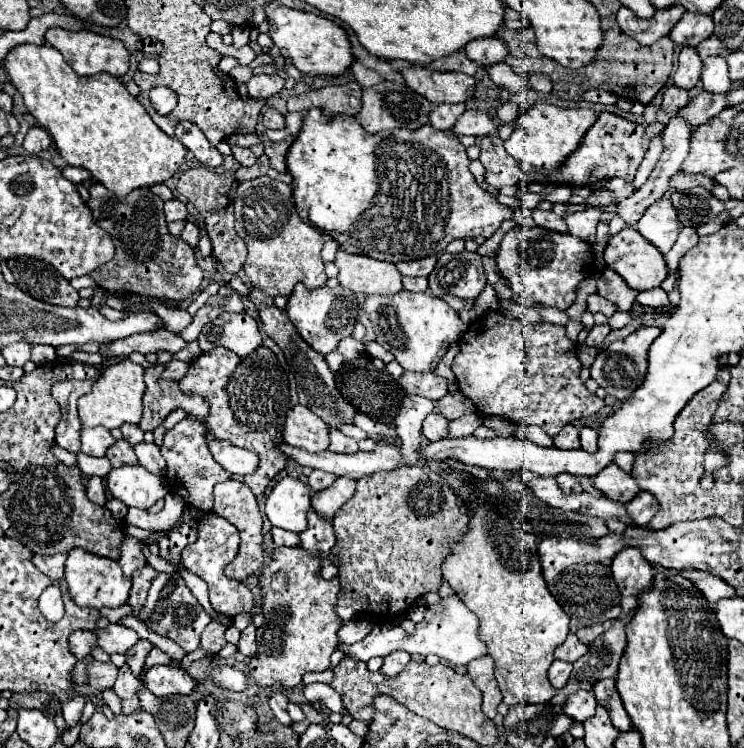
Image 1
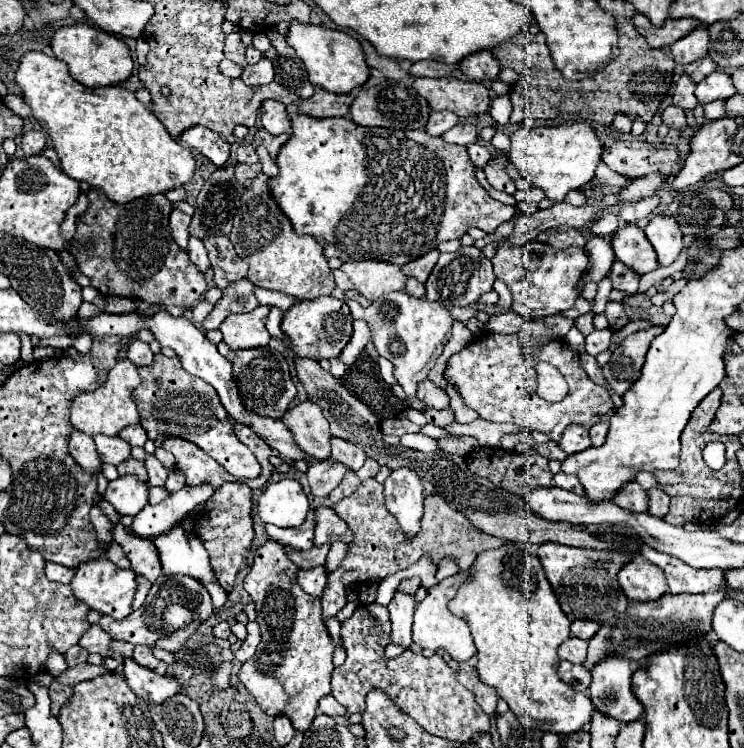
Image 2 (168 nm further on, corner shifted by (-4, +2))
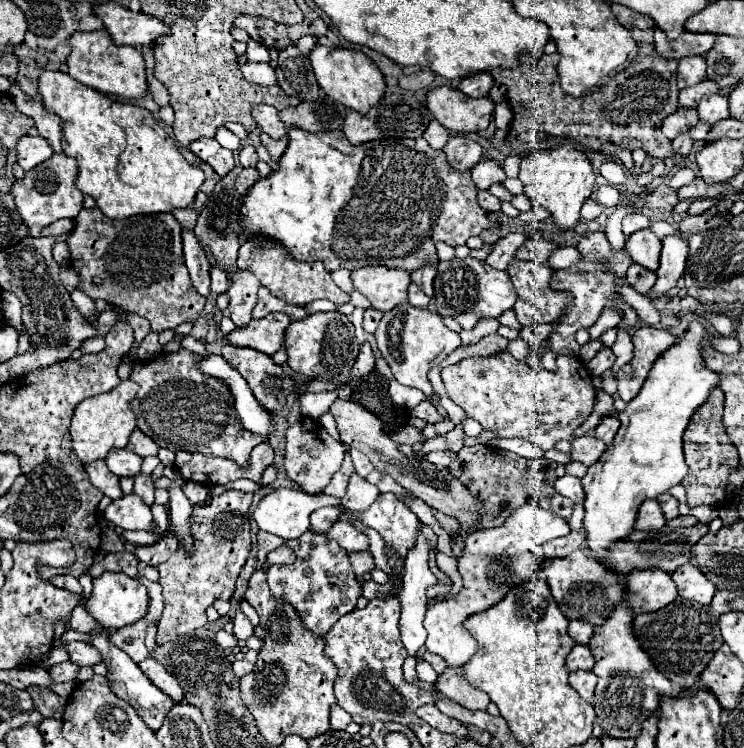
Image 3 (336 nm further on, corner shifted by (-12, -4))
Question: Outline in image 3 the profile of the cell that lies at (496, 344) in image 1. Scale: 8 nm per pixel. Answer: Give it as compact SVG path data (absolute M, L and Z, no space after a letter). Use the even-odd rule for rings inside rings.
M498 352L494 356L472 356L464 358L458 364L452 364L442 370L442 382L452 402L456 402L468 418L474 418L482 424L484 430L496 432L500 438L524 438L542 450L550 450L558 440L572 440L574 430L592 414L596 392L590 384L590 372L576 356L558 356L556 370L530 368L526 362L512 358L510 352Z

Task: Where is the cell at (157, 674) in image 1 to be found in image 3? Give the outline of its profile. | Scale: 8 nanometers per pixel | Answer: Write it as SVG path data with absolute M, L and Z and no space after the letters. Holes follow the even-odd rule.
M92 630L92 638L90 638L88 642L90 642L94 648L98 648L98 652L102 654L102 662L104 662L106 668L108 668L106 678L108 678L108 682L110 682L112 692L114 692L116 696L120 696L122 700L126 700L132 708L136 708L138 716L140 716L144 722L148 722L148 728L152 728L154 732L158 732L160 726L162 726L162 720L166 718L166 714L168 714L168 710L174 706L174 702L168 700L168 696L166 696L164 692L160 692L160 688L156 688L156 686L144 676L144 672L138 668L136 662L132 662L132 658L130 658L126 652L122 652L118 646L114 646L114 644L110 642L110 636L108 636L106 632L96 632L96 630Z

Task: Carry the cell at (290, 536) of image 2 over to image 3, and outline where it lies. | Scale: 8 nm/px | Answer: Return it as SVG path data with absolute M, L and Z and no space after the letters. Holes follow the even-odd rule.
M328 506L328 508L318 508L312 514L312 530L314 532L328 532L330 526L340 518L342 510L338 506Z

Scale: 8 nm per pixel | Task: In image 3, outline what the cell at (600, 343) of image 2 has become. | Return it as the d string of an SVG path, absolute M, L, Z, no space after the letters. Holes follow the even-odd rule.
M604 348L604 350L598 352L592 360L586 362L586 368L590 370L592 376L602 376L608 368L612 368L614 360L616 360L616 356L612 354L612 350L610 350L610 348Z

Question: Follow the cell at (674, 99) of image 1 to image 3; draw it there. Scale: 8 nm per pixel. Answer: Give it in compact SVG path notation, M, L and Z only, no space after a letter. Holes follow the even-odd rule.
M680 134L676 140L672 140L672 152L682 156L682 158L688 158L692 148L694 148L694 142L690 140L688 134Z

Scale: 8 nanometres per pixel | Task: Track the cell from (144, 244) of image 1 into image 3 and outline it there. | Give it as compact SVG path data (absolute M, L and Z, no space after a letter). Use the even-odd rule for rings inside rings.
M100 208L82 210L76 218L72 236L66 240L70 248L70 266L80 276L76 288L92 300L104 300L106 304L144 316L156 332L176 328L182 322L194 322L206 298L200 296L190 282L182 258L180 232L180 224L172 214L110 220ZM96 276L102 278L100 286L92 284Z

